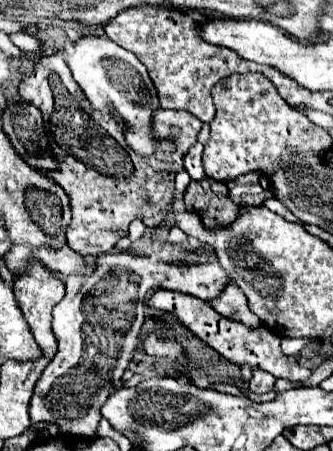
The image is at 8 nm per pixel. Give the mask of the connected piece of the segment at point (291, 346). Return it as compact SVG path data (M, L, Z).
M281 339L281 345L283 345L283 353L289 355L289 357L295 357L297 351L301 349L301 345L309 345L309 339Z

